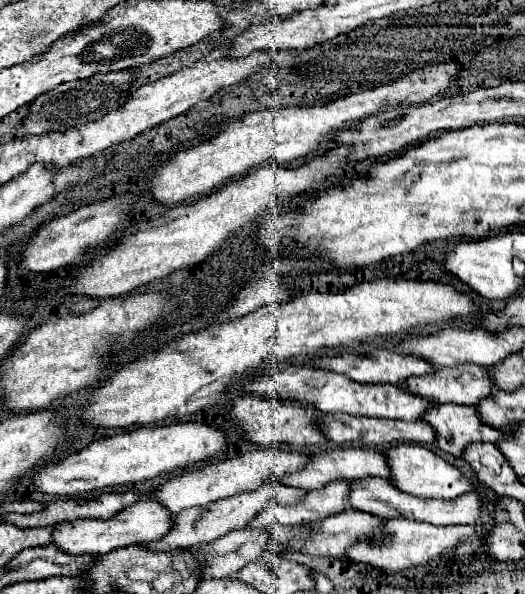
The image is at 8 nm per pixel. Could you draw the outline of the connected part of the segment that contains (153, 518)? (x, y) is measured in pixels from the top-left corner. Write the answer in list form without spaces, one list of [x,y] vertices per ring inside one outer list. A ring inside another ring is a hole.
[[[141,497],[133,507],[123,509],[111,519],[79,519],[73,523],[59,523],[53,533],[53,543],[61,547],[67,553],[81,555],[81,553],[93,553],[103,555],[107,551],[135,545],[135,543],[151,543],[163,539],[167,531],[171,531],[173,513],[167,511],[167,507],[161,507],[161,503],[155,497]]]

